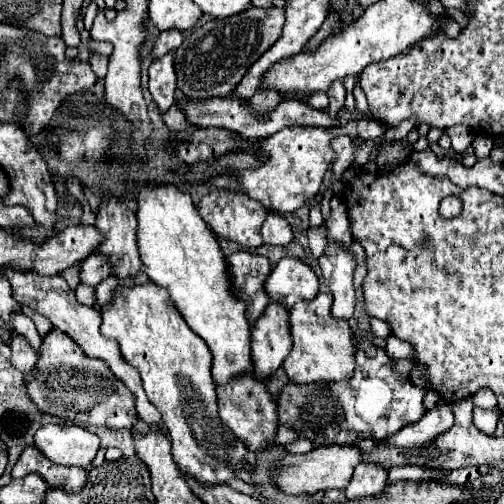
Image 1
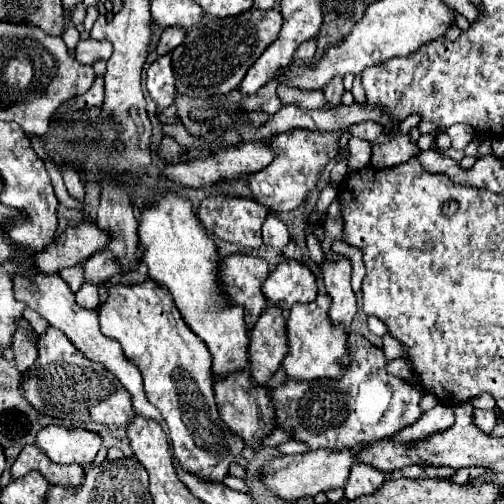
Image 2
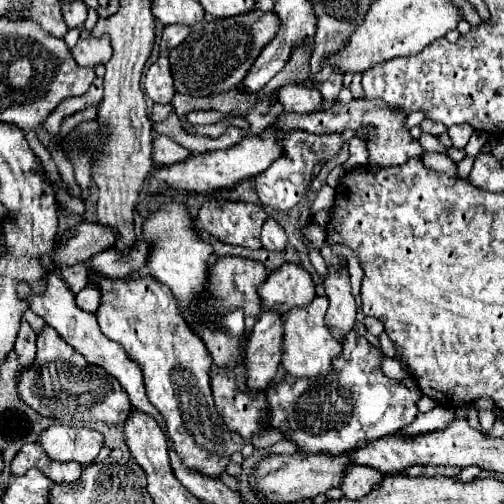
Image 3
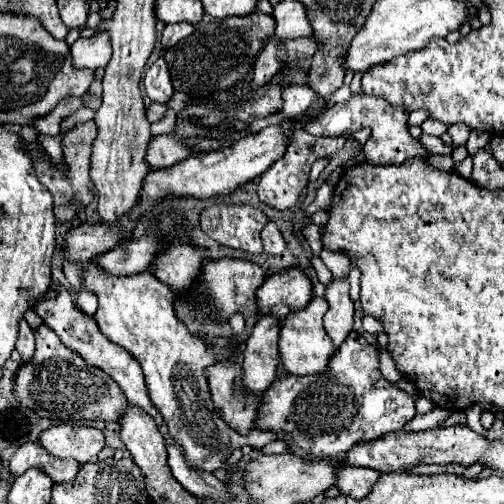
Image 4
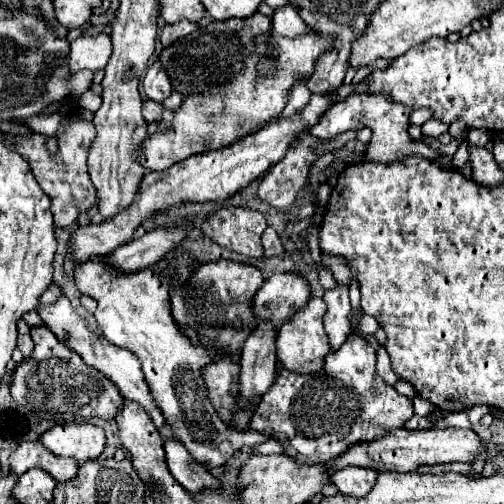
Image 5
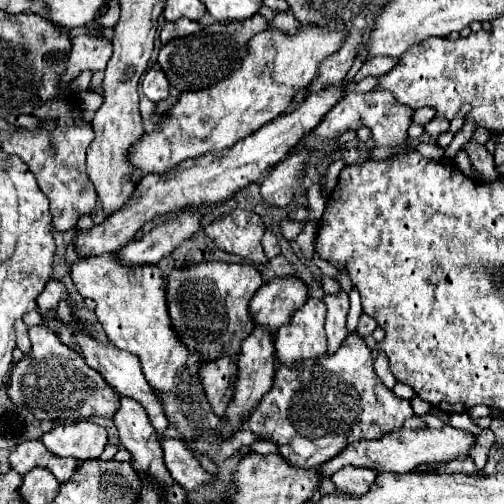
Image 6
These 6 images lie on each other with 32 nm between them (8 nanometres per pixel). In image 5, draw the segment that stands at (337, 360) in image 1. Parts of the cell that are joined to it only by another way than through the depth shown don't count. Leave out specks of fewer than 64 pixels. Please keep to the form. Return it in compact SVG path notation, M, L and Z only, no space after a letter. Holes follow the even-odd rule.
M310 298L304 308L300 308L284 326L280 326L276 336L276 348L278 348L278 360L284 368L292 372L318 372L324 364L324 356L330 354L328 336L322 326L326 304L322 298Z

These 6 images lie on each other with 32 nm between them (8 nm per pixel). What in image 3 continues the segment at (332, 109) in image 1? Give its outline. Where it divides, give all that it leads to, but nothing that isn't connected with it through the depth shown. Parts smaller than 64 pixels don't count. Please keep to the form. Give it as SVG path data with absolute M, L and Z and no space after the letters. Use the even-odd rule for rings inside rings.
M332 72L332 76L324 84L320 84L318 92L322 94L322 98L328 98L328 100L334 100L336 98L336 94L342 88L342 76L344 76L342 72Z

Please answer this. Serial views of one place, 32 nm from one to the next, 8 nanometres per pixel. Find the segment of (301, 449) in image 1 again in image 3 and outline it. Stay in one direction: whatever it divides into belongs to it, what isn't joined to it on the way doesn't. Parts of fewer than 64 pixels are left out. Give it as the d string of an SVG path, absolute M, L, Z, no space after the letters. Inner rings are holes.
M280 440L276 444L272 444L268 448L272 454L292 454L292 452L298 452L298 446L294 442L288 442L288 440Z

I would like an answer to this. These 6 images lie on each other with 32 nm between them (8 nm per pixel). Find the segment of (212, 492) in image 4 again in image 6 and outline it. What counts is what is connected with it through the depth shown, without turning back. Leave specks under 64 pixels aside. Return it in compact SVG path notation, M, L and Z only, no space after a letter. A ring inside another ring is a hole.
M160 436L160 442L168 472L184 490L194 490L196 486L212 480L212 476L202 470L202 466L198 464L194 454L186 448L182 440Z

